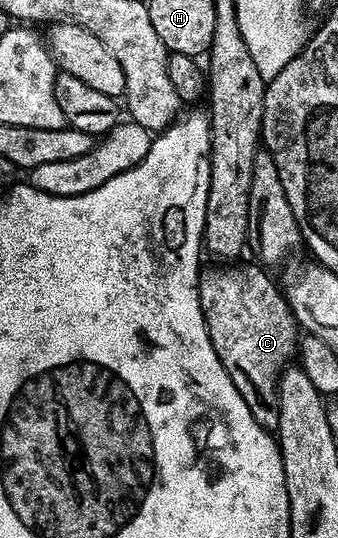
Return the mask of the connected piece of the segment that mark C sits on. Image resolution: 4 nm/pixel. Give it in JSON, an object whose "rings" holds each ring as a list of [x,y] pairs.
{"rings":[[[212,265],[216,266],[200,271],[200,307],[214,352],[218,360],[222,360],[230,380],[234,380],[234,388],[242,392],[250,416],[254,416],[262,428],[275,431],[280,373],[293,361],[298,350],[296,317],[292,315],[281,287],[272,283],[267,269],[259,265]]]}

